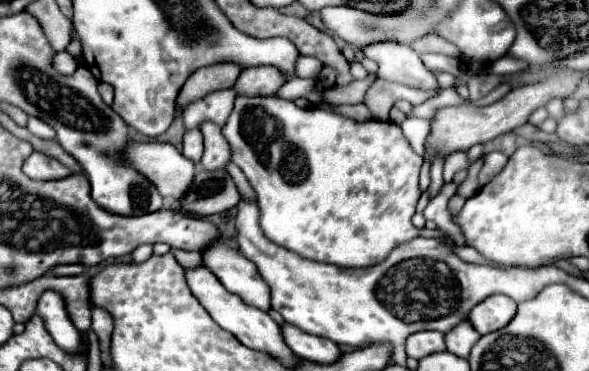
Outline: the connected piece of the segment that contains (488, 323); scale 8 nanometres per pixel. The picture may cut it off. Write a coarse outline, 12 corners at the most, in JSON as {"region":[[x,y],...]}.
{"region":[[496,293],[480,301],[468,319],[480,335],[506,327],[516,301]]}

